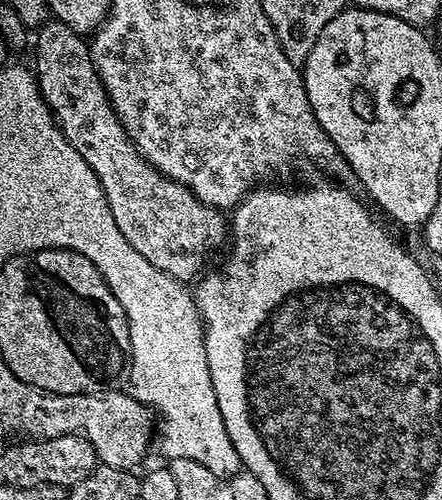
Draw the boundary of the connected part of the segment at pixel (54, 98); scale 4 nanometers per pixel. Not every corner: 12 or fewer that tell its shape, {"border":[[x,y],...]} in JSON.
{"border":[[35,31],[40,94],[98,176],[118,232],[182,283],[225,211],[136,151],[89,43]]}

